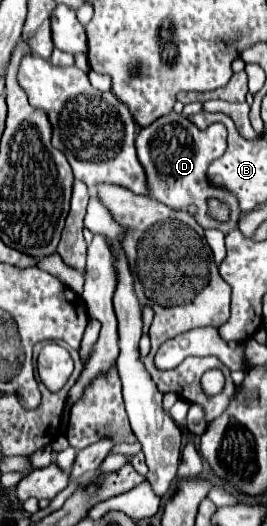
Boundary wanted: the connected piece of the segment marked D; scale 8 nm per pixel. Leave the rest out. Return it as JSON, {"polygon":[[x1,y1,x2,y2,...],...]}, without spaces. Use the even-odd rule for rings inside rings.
{"polygon":[[170,113,160,119,156,119,152,125,144,127,138,137,136,137,136,149,138,149,138,159,146,167,146,175,150,179,150,197,156,201,162,201,168,207,182,209,194,203,198,207,198,217,200,225,204,229,220,229,222,233,230,231,230,227,238,225,238,201,230,191,218,189,208,183,206,179,206,169,208,165,218,159,228,145,228,131,222,123,212,123,208,129,200,131,194,127,184,115,180,113],[208,199,220,199,222,203,230,205,230,219,228,221,216,221,208,213]]}

